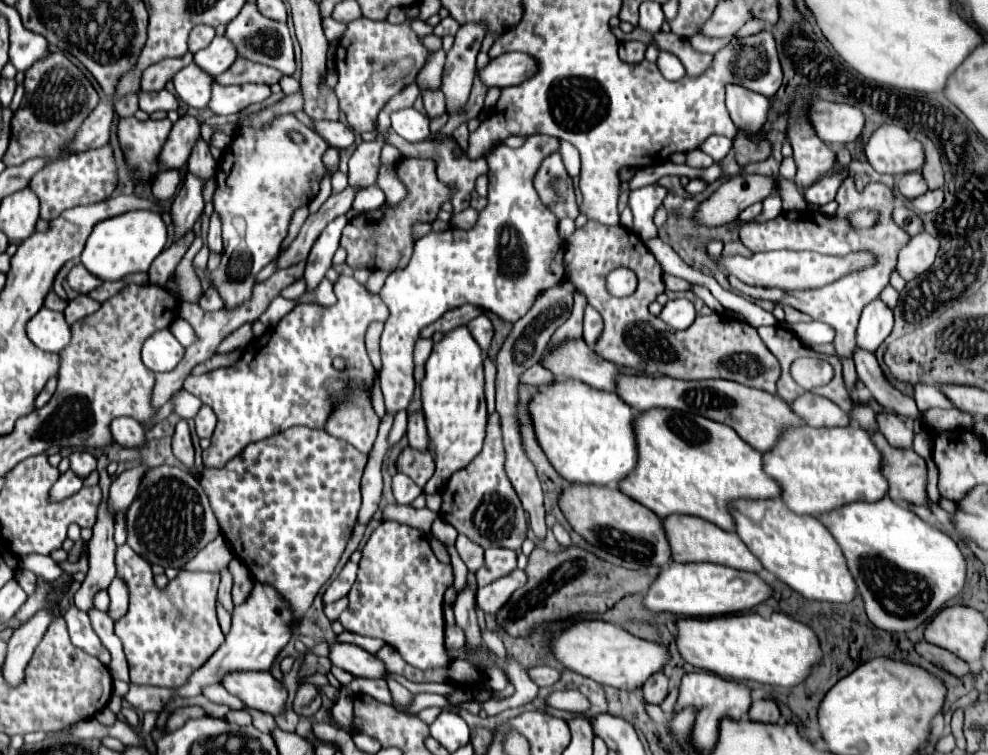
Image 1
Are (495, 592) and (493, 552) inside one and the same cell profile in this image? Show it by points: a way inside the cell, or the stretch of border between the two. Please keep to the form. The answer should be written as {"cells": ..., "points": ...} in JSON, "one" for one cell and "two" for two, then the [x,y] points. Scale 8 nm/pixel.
{"cells":"two","points":[[478,587],[485,587],[492,583],[492,581],[504,575],[509,575],[517,568]]}

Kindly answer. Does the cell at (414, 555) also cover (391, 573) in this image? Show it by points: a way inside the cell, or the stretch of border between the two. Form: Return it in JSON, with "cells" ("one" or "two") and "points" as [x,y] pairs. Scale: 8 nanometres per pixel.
{"cells":"one","points":[[403,564]]}

